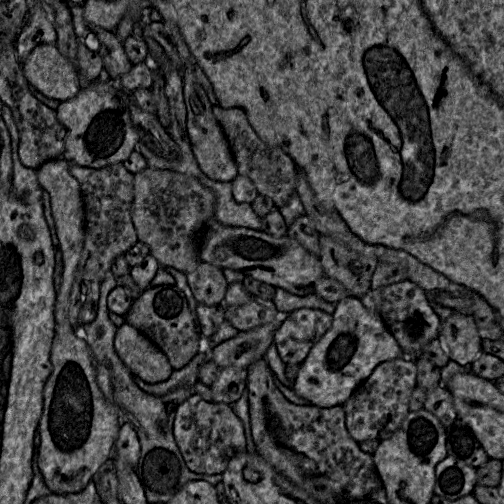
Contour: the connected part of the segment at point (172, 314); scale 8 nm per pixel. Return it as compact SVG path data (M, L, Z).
M174 285L148 287L133 300L125 322L148 337L167 356L174 370L186 366L202 347L202 336L188 306L185 294Z

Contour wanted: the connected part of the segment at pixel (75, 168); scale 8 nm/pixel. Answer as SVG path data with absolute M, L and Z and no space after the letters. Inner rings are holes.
M123 162L98 169L69 163L69 171L80 185L85 212L84 246L75 270L67 311L69 322L78 328L79 313L89 283L102 282L110 272L114 259L133 247L138 242L138 236L132 221L134 174L125 168Z

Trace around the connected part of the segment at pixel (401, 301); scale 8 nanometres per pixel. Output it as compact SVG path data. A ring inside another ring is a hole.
M408 279L370 289L360 300L366 309L382 318L402 348L406 356L404 359L417 360L423 348L439 336L441 319L432 309L428 301L428 293Z

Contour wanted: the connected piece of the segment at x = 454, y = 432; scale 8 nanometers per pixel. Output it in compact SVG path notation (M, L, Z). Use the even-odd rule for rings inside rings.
M458 418L446 428L445 446L448 456L476 469L490 459L472 429Z

